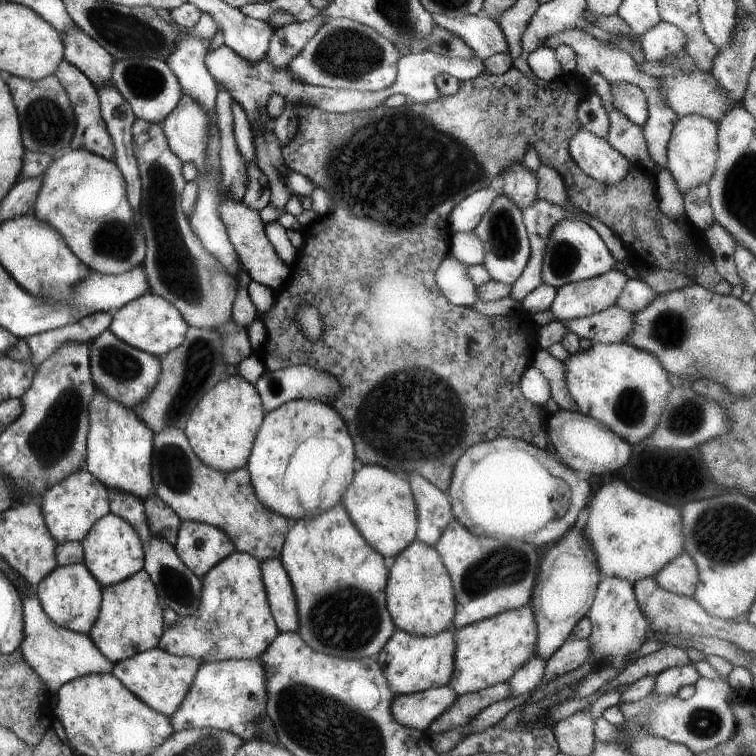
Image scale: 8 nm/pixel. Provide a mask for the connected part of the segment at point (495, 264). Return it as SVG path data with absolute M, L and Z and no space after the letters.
M503 194L496 196L496 202L492 202L490 210L480 218L480 222L473 228L478 240L482 240L484 246L484 260L482 264L486 266L490 279L498 280L502 284L513 285L516 282L524 265L528 264L531 253L529 236L524 226L524 216L521 208L518 208L508 196Z

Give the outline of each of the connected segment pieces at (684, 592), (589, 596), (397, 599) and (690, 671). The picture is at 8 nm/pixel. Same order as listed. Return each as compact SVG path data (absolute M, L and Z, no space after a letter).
M685 552L668 562L656 576L654 582L664 590L680 596L692 597L698 584L698 566Z
M578 530L568 532L542 560L540 574L536 578L532 592L532 612L536 618L536 658L550 660L550 656L560 650L560 647L572 635L576 624L588 615L593 604L598 584L602 574L596 566L596 556L586 540L578 536Z
M412 541L395 556L386 586L387 607L398 630L416 636L436 636L454 629L455 594L450 574L433 546Z
M694 663L667 668L656 675L656 684L650 694L676 696L682 686L694 685L700 677Z

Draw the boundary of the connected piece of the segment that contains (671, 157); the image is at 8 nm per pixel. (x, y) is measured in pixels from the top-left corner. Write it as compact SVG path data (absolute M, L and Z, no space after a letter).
M697 114L680 117L669 140L667 157L667 169L676 180L676 190L680 190L680 194L686 194L700 184L708 184L716 172L718 160L717 121Z

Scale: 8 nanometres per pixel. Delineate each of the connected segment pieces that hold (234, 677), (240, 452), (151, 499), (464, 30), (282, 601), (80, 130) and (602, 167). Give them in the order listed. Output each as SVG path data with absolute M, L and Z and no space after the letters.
M260 657L252 660L223 660L203 662L190 684L188 694L170 718L175 731L190 728L226 730L242 740L256 739L258 720L267 716L266 668Z
M226 375L196 404L188 417L184 432L192 450L206 466L220 472L232 472L247 466L256 433L265 416L258 389L240 375Z
M148 496L143 502L151 534L162 536L174 546L181 526L181 518L157 496Z
M485 13L460 16L460 18L448 18L444 14L433 14L432 18L436 25L448 30L454 36L460 36L474 50L475 56L483 61L496 53L509 50L500 25Z
M279 558L261 561L264 588L276 626L282 632L298 631L297 598L290 577Z
M66 59L60 61L55 75L60 80L64 90L66 90L66 94L70 97L72 108L74 108L74 116L76 116L76 130L74 130L74 136L70 140L68 149L89 150L94 154L99 154L108 160L114 161L114 158L112 158L114 156L114 142L112 142L112 136L110 136L110 132L108 132L102 118L97 88L79 68L70 64Z
M584 128L570 140L569 150L576 164L602 184L618 184L633 167L605 138L598 138Z

